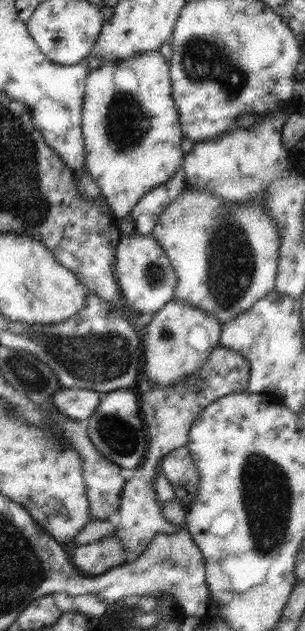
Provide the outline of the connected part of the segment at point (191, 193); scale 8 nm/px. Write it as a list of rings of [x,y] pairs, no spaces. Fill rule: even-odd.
[[[185,186],[181,196],[168,205],[158,218],[150,234],[166,252],[166,257],[176,272],[178,281],[172,299],[195,305],[224,324],[250,310],[256,301],[275,290],[279,233],[274,218],[265,207],[266,200],[267,193],[261,193],[257,199],[249,199],[245,203],[225,202],[205,189]]]

